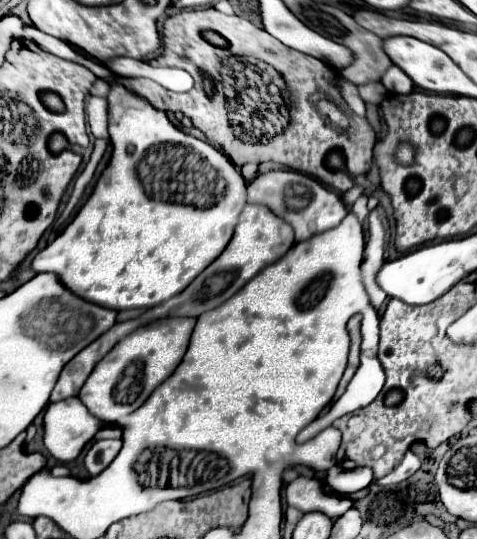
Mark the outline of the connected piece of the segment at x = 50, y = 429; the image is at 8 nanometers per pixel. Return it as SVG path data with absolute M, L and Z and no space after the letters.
M67 398L47 406L43 416L45 446L59 462L71 462L93 439L102 422L89 413L79 398Z

